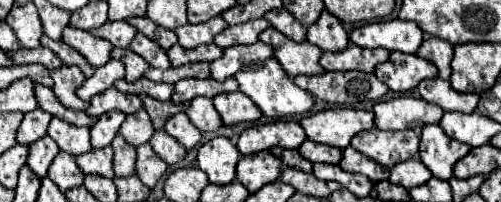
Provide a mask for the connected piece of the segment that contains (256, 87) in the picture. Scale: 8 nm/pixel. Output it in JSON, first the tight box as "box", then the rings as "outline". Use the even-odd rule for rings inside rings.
{"box":[235,57,313,119],"outline":[[[269,57],[267,61],[263,61],[261,65],[249,67],[245,71],[239,71],[235,75],[237,83],[239,83],[239,91],[245,93],[247,97],[251,97],[255,101],[255,105],[263,111],[265,117],[271,119],[279,119],[279,117],[287,117],[287,115],[297,115],[297,113],[307,113],[313,107],[313,97],[309,91],[299,89],[293,79],[283,71],[283,67],[279,65],[279,61],[275,57]]]}

